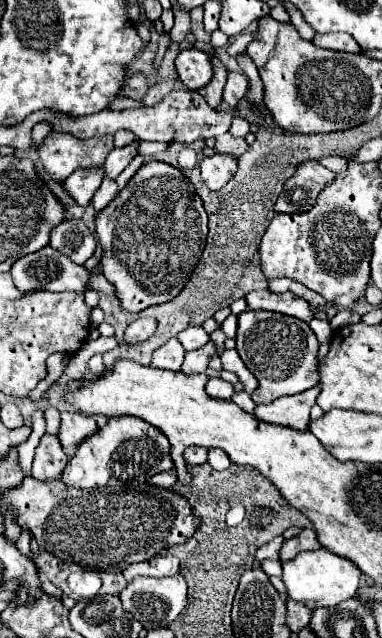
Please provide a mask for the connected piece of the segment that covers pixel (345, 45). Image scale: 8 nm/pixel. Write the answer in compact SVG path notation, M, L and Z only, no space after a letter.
M329 33L329 35L315 35L313 43L323 49L335 49L335 51L345 51L345 53L359 53L361 47L357 41L347 35L347 33Z

